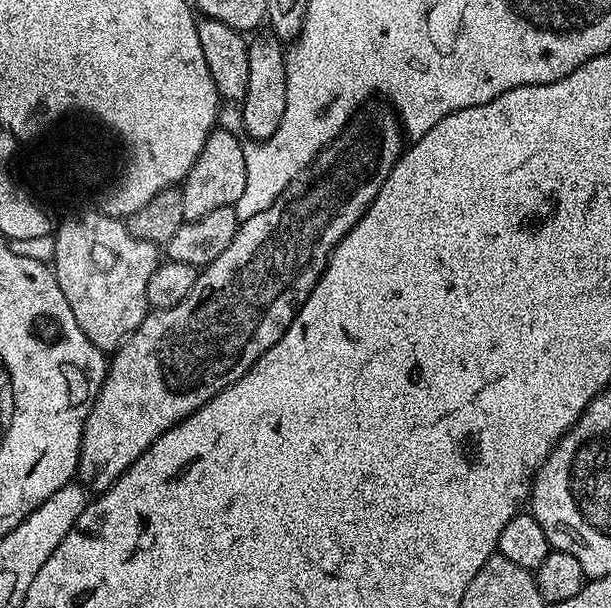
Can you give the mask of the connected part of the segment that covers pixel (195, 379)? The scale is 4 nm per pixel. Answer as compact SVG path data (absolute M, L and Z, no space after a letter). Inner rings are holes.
M394 112L375 113L372 117L365 118L364 121L358 121L356 120L350 126L349 131L336 137L315 158L314 168L310 170L306 180L292 185L275 200L273 207L265 207L265 211L261 211L261 215L253 215L253 219L240 224L239 230L235 232L233 237L233 243L229 243L229 247L225 247L225 251L221 251L221 255L217 255L217 259L213 259L213 263L202 266L201 272L196 276L193 283L193 291L189 296L181 299L181 303L177 303L177 307L148 312L146 319L141 323L141 327L137 327L137 331L133 331L123 340L122 345L114 350L107 367L107 377L101 388L99 388L99 394L93 403L91 414L83 422L83 438L79 448L79 472L77 477L84 486L90 487L92 490L95 488L95 491L108 489L158 437L165 435L165 431L169 431L189 415L193 415L193 411L197 411L205 403L209 403L209 399L213 399L221 391L225 391L225 387L237 383L237 379L244 377L257 363L257 359L261 359L261 355L265 355L265 351L269 351L269 347L273 347L281 339L281 335L285 335L285 331L299 313L299 308L311 298L313 287L321 279L323 272L327 270L328 259L331 258L332 253L341 243L343 236L362 219L365 211L373 203L373 199L377 199L389 171L393 171L393 167L399 161L405 148L405 137L401 132L398 116Z

